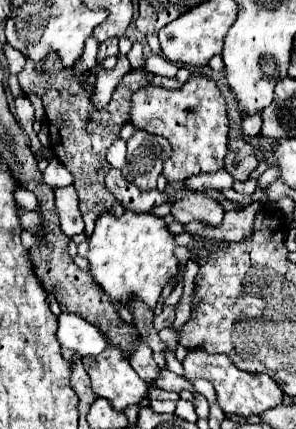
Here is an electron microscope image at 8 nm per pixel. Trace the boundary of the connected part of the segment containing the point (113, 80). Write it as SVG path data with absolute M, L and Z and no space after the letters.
M120 56L120 58L118 58L118 64L116 64L114 68L110 68L110 70L100 68L100 70L96 72L94 92L92 92L92 98L90 98L90 102L92 102L92 106L94 106L96 110L102 110L102 108L110 102L114 88L118 86L118 82L122 80L122 76L128 74L130 70L132 70L132 66L130 66L128 58L126 58L126 56Z

